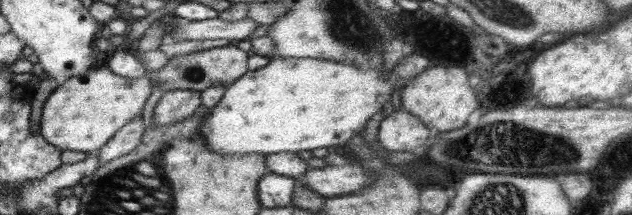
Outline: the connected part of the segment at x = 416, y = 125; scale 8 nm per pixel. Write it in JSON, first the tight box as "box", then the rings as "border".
{"box":[379,108,430,152],"border":[[[405,108],[393,112],[380,122],[379,143],[386,151],[412,152],[426,145],[430,129]]]}

